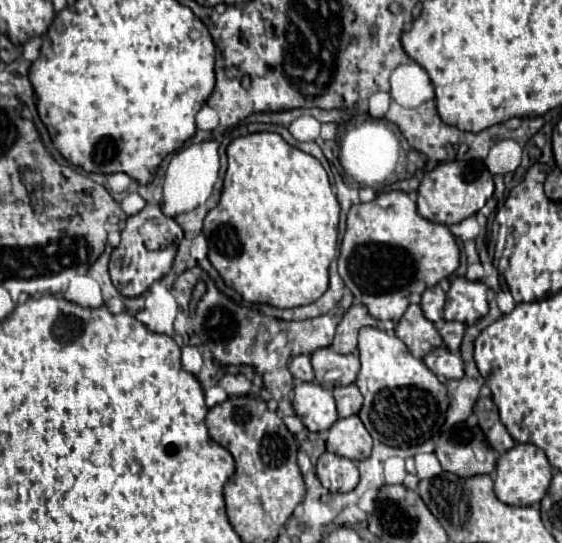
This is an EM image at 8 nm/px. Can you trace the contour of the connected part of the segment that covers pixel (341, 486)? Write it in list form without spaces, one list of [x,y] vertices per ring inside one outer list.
[[[324,452],[318,458],[316,474],[324,488],[330,492],[350,492],[358,484],[358,468],[352,460],[332,452]]]

